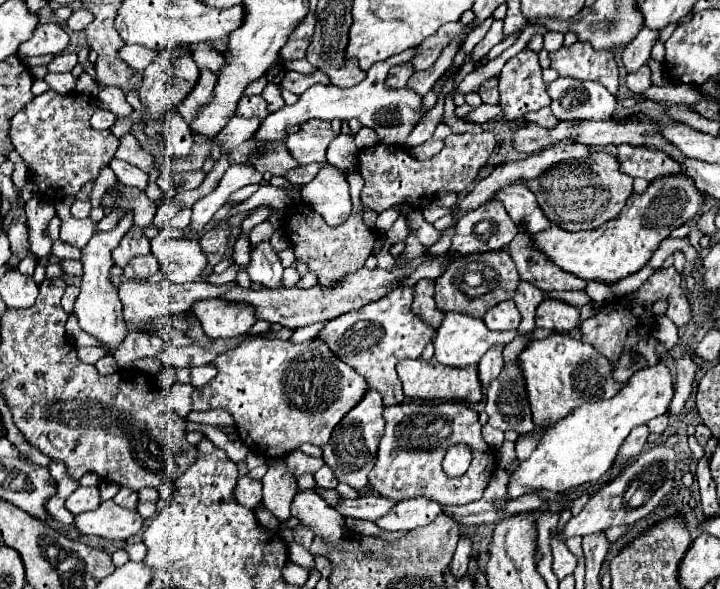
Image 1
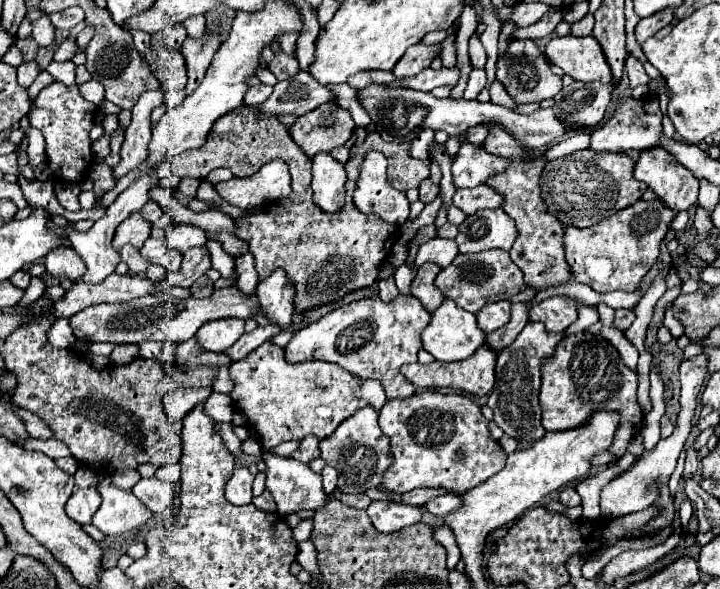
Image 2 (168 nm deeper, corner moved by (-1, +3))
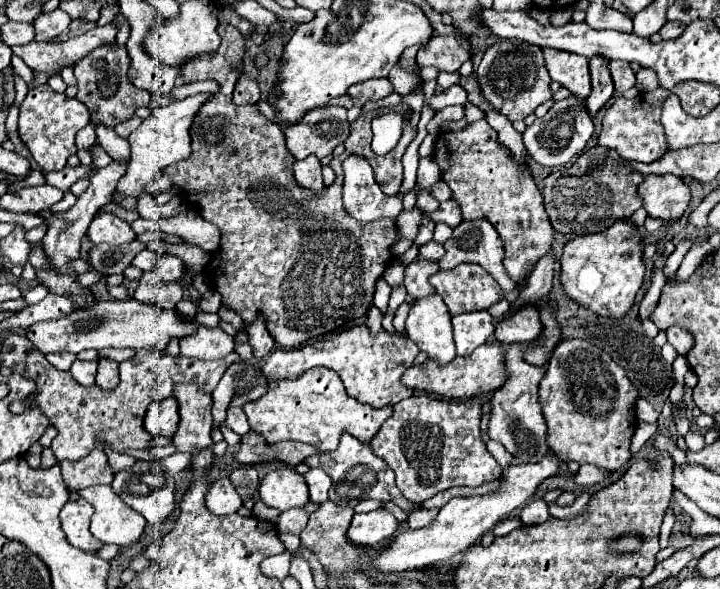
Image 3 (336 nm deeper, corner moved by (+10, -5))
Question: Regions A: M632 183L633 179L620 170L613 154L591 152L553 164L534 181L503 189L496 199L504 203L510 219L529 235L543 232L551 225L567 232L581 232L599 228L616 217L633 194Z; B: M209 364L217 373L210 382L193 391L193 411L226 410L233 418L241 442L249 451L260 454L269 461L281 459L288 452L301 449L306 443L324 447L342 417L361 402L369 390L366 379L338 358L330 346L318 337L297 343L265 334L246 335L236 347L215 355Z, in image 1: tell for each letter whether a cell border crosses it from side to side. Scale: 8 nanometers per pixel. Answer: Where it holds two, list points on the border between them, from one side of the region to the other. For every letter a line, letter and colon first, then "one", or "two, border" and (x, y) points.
A: two, border (525, 184), (536, 198), (541, 211), (551, 224)
B: one

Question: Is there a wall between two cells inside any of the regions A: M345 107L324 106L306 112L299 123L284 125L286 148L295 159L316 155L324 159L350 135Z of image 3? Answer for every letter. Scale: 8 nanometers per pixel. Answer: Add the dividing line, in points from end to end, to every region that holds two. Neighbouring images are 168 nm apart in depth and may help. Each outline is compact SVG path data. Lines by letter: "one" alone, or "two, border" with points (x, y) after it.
A: one

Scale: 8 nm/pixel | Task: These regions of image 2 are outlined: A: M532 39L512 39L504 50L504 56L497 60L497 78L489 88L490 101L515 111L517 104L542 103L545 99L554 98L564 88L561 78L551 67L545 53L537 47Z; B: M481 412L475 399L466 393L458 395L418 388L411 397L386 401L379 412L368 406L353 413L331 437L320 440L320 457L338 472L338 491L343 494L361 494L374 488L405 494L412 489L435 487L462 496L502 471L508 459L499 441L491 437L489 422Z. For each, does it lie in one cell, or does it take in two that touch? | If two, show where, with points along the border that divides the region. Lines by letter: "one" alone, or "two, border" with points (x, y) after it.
A: two, border (495, 80), (502, 84), (516, 104)
B: two, border (378, 412), (377, 424), (389, 441), (392, 456), (392, 462), (381, 482), (382, 487)

